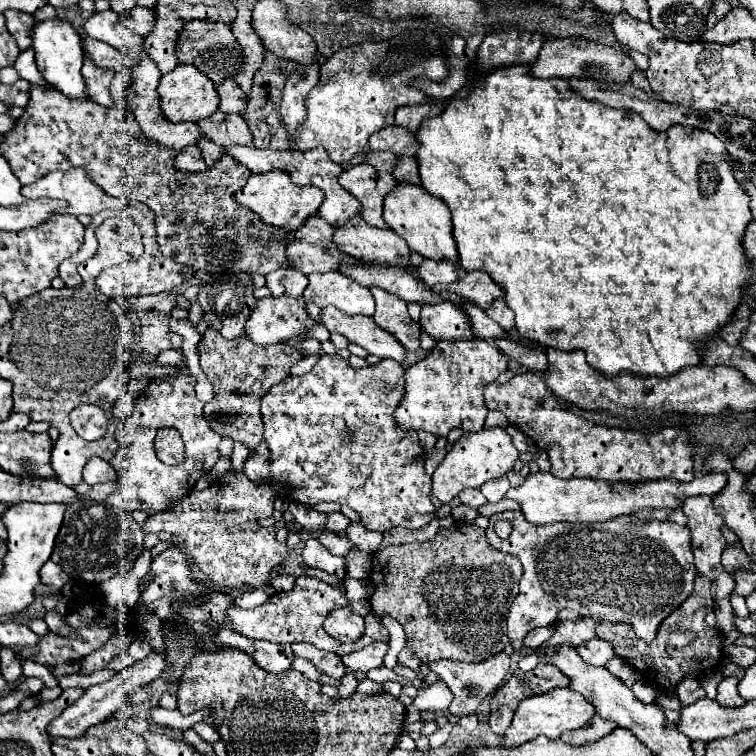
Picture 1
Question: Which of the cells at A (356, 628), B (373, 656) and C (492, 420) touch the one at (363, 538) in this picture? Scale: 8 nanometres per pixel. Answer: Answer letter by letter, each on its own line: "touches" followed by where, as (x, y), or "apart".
A: apart
B: apart
C: apart

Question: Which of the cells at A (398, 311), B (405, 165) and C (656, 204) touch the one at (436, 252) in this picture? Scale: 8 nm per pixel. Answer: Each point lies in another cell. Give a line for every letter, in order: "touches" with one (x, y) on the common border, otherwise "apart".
A: apart
B: touches (409, 183)
C: touches (451, 219)

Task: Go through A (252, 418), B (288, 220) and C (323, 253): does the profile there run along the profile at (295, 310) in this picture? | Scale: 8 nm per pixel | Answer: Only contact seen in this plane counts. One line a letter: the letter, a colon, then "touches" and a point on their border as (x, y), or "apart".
A: touches (261, 344)
B: apart
C: apart

